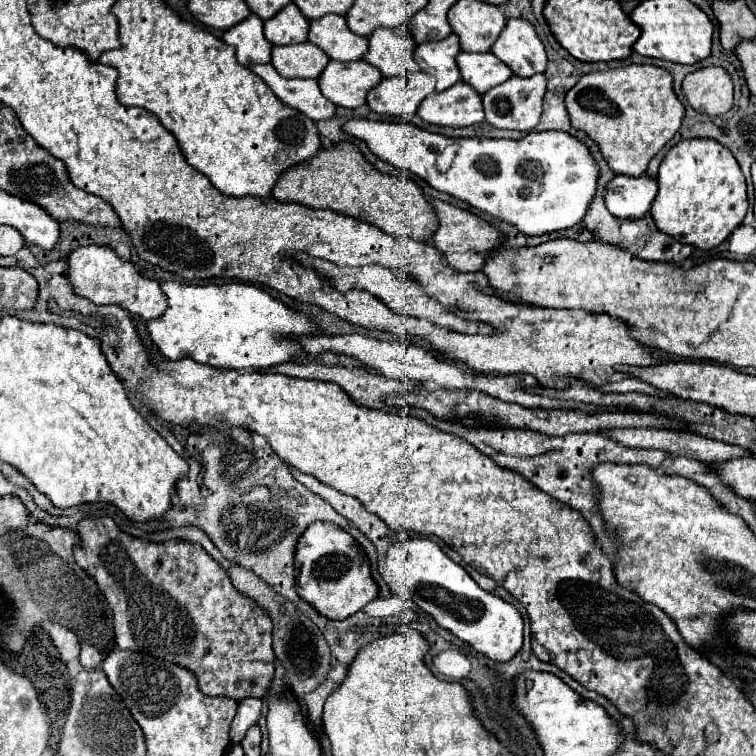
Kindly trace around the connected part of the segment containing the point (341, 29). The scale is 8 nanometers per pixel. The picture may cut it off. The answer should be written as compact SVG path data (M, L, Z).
M328 14L320 20L312 20L308 28L308 40L320 46L332 60L360 60L368 50L368 40L350 32L346 18Z

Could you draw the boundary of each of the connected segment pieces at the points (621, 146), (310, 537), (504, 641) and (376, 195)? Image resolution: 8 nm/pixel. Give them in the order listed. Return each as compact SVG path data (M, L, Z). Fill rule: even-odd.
M628 64L624 68L612 68L606 72L584 74L568 92L566 92L566 110L574 128L586 132L600 148L610 170L626 176L642 176L648 168L648 162L654 154L678 132L684 118L684 106L674 94L672 74L660 66L652 64Z
M316 522L310 524L296 542L296 592L300 598L304 598L308 604L312 604L322 616L330 620L344 620L364 608L368 602L378 598L378 586L372 580L370 564L366 554L358 548L358 542L340 526L332 522Z
M408 538L394 542L386 552L386 568L392 574L406 576L404 584L408 586L418 608L430 614L438 626L452 632L462 642L468 642L476 652L498 662L506 662L520 652L524 620L516 606L492 592L482 590L472 576L450 556L446 556L432 540Z
M340 142L332 148L322 148L312 160L286 170L272 196L280 202L296 202L308 208L336 210L356 220L368 220L394 238L412 238L426 242L432 238L438 220L432 204L424 198L422 188L412 178L398 178L378 172L350 142Z

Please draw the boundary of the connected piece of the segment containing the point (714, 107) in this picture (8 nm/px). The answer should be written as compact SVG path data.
M706 66L688 74L682 92L700 114L718 116L732 108L732 80L722 66Z

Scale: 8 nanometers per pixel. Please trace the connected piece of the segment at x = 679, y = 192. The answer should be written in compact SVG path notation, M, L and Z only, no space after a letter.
M682 140L668 150L658 170L658 194L650 214L660 232L702 250L716 248L742 224L748 210L746 180L728 148L716 140Z

